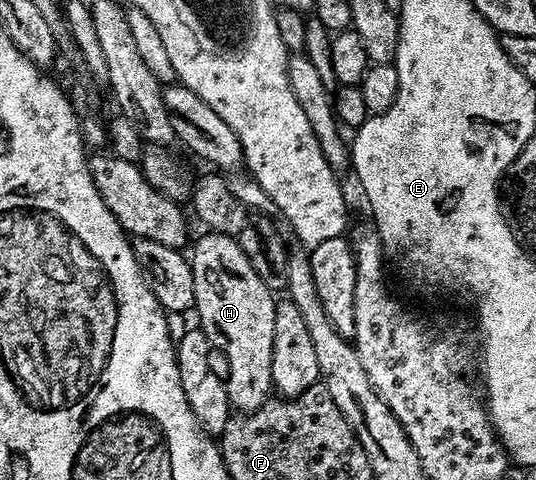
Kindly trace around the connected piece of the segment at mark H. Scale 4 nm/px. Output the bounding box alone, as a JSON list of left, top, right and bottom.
[190,232,276,413]

